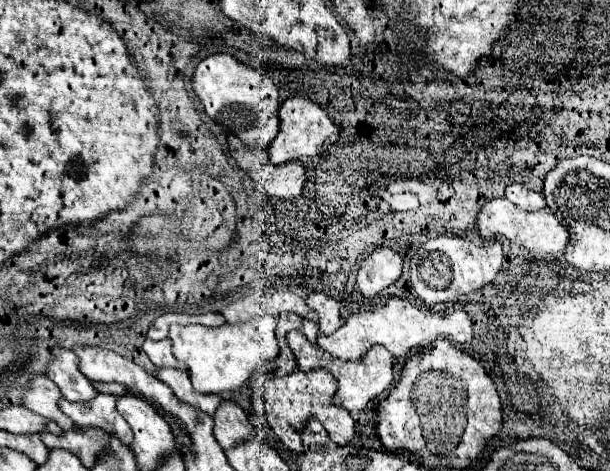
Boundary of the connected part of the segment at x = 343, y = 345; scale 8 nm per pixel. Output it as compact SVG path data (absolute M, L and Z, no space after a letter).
M427 305L433 307L433 313L413 313L413 325L397 325L397 321L409 321L409 317L385 317L385 313L373 313L373 311L361 311L347 317L347 321L331 335L319 335L317 345L325 351L329 351L333 357L357 361L363 357L365 351L369 351L375 343L381 343L383 347L389 345L393 349L393 357L406 357L406 360L415 355L417 349L433 345L435 339L445 339L461 345L465 341L471 341L473 335L473 323L469 315L463 309L447 309L445 305Z

